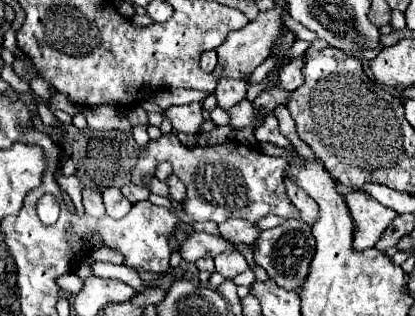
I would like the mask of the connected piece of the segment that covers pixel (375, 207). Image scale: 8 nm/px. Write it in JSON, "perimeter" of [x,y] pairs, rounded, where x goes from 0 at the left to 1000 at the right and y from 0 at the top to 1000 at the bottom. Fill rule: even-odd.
{"perimeter":[[[872,601],[839,608],[834,646],[858,709],[858,747],[853,747],[858,791],[896,785],[916,759],[935,709],[954,690],[954,671],[945,658],[916,646],[911,633],[901,633],[892,614]]]}

